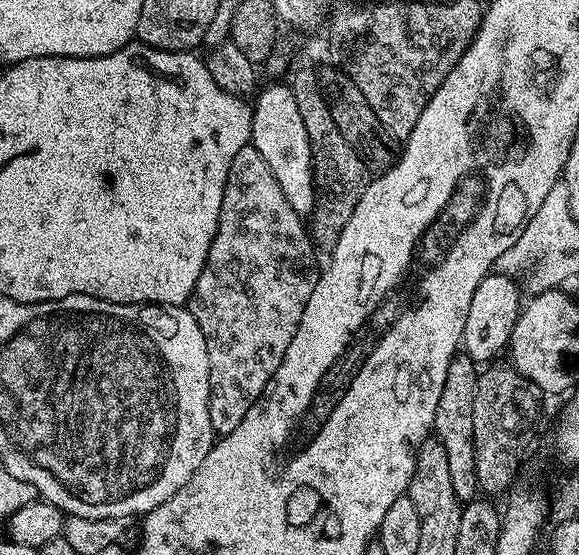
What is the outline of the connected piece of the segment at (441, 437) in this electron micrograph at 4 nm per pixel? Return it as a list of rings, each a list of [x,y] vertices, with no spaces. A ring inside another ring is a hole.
[[[460,351],[449,363],[449,375],[445,375],[445,388],[441,390],[441,400],[437,403],[434,440],[445,447],[445,456],[449,462],[449,475],[453,491],[457,491],[459,500],[466,503],[476,500],[479,484],[475,474],[475,444],[473,443],[473,395],[477,391],[477,379],[480,370],[476,362]]]

